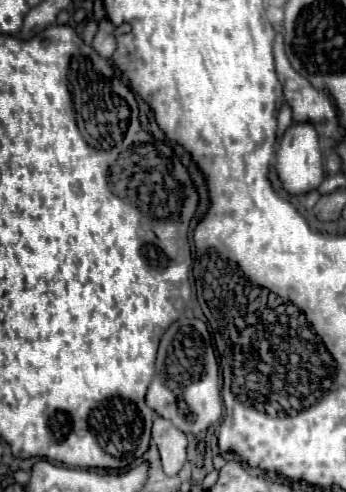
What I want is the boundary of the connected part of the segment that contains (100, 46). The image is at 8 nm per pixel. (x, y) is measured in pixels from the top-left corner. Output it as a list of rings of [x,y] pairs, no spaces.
[[[103,19],[101,25],[99,25],[99,31],[97,31],[95,39],[93,39],[93,45],[91,45],[91,47],[93,47],[103,59],[109,59],[109,57],[113,55],[113,51],[115,51],[113,29],[115,29],[115,27],[113,27],[107,19]]]

